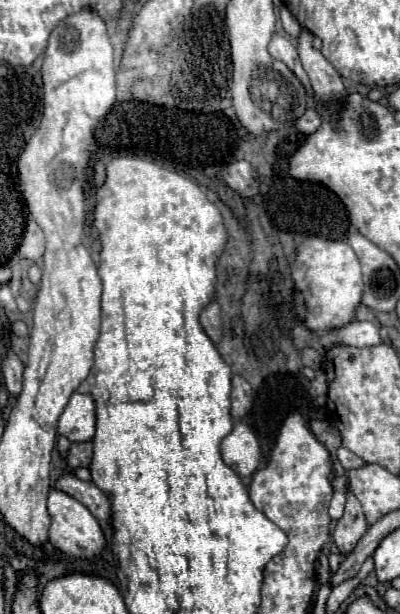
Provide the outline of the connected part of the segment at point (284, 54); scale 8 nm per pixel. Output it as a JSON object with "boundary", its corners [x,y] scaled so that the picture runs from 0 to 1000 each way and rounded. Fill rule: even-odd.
{"boundary":[[[688,57],[688,60],[678,64],[678,70],[673,70],[673,86],[678,86],[678,93],[708,99],[708,103],[713,103],[713,106],[738,119],[738,125],[758,135],[758,142],[763,142],[763,148],[768,148],[773,155],[783,151],[783,148],[778,148],[773,125],[768,125],[768,119],[763,119],[758,109],[753,109],[753,99],[748,99],[743,80],[733,77],[733,70],[728,70],[718,60]]]}

